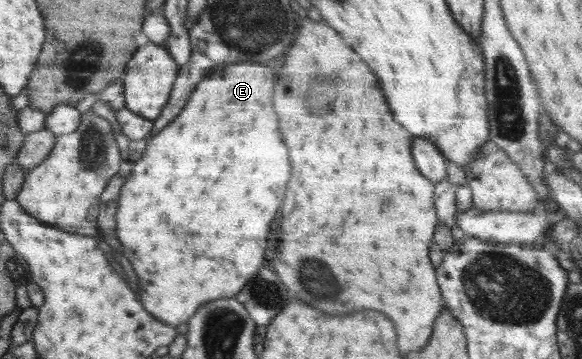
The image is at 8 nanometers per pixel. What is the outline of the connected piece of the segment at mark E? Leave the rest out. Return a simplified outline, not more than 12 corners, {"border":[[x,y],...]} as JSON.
{"border":[[214,67],[116,234],[160,322],[260,270],[290,180],[274,72]]}

